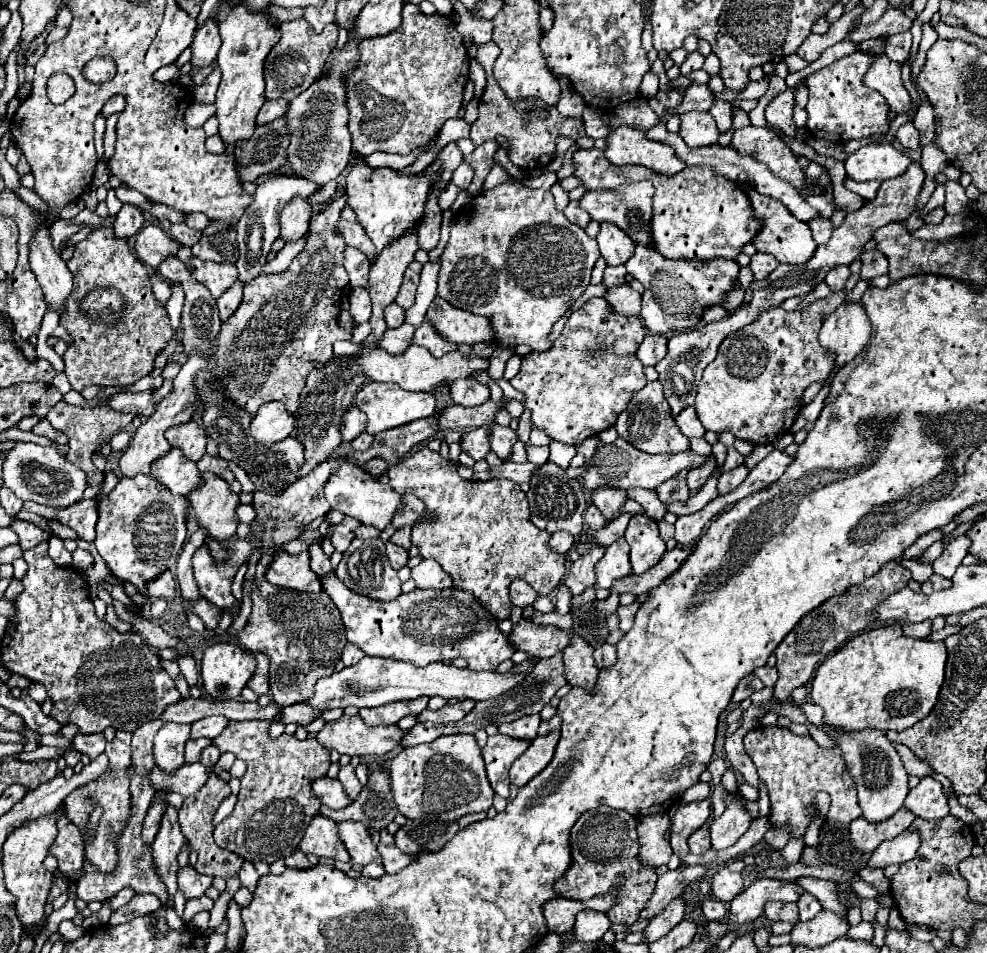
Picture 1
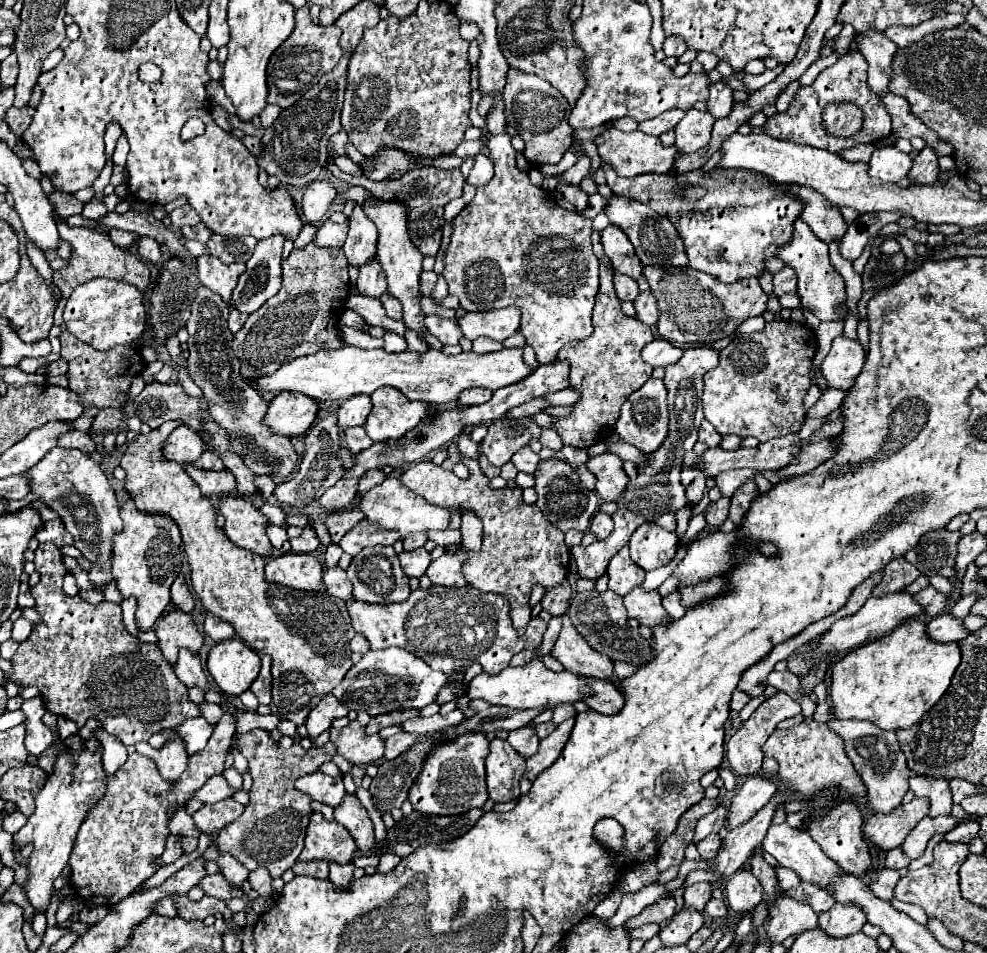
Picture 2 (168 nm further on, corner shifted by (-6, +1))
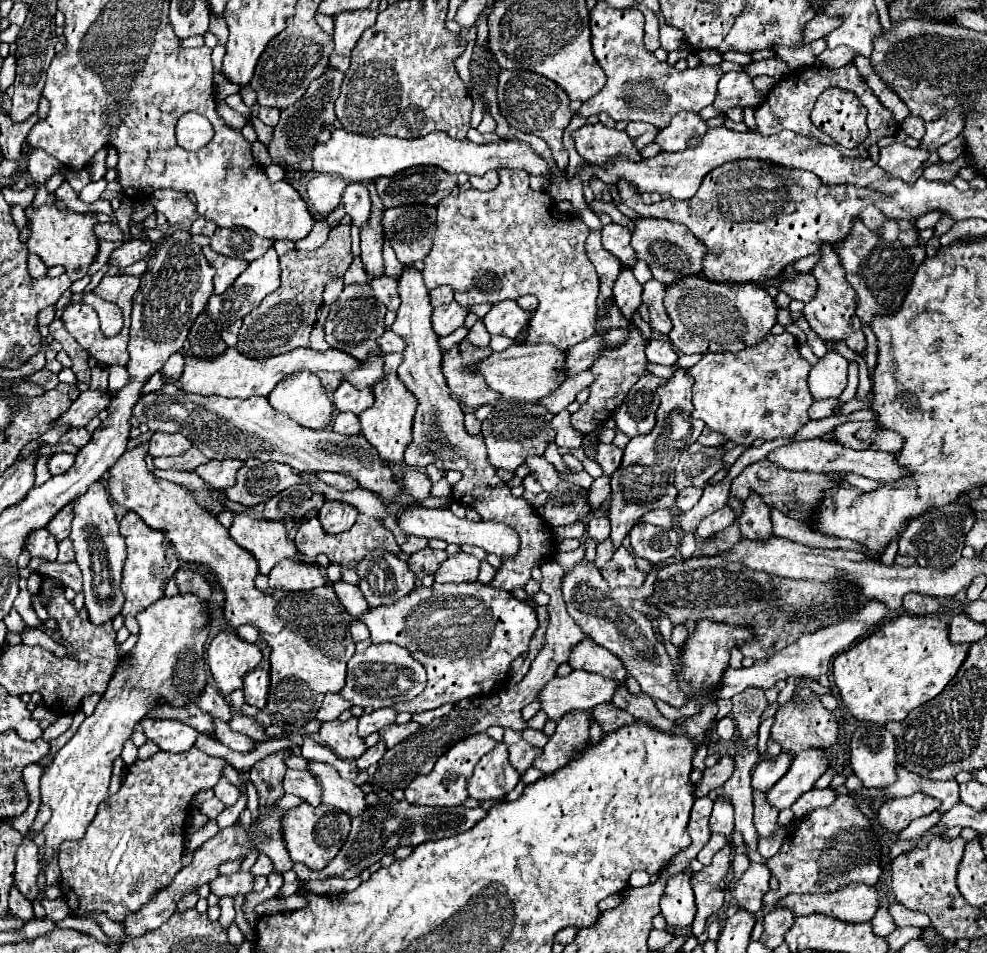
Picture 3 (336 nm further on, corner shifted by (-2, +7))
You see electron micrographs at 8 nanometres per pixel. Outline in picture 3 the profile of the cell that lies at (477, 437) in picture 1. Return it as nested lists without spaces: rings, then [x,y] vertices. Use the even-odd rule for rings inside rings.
[[[502,401],[482,421],[482,437],[488,447],[488,459],[496,469],[516,471],[528,457],[542,457],[546,447],[554,443],[556,431],[552,429],[552,417],[546,407],[526,401]]]

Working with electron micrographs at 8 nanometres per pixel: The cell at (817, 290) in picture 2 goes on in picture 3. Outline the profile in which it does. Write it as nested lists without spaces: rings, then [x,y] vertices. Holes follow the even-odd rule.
[[[822,245],[822,259],[820,263],[814,265],[812,275],[818,281],[818,293],[814,297],[814,301],[806,303],[804,307],[804,319],[808,321],[808,325],[812,327],[812,331],[824,341],[824,345],[834,351],[834,343],[836,341],[844,341],[854,353],[864,355],[866,351],[866,339],[862,333],[862,325],[860,319],[856,317],[856,305],[858,305],[858,297],[854,293],[854,289],[850,287],[850,283],[846,281],[846,271],[840,263],[838,253],[834,253],[834,249],[830,245]]]

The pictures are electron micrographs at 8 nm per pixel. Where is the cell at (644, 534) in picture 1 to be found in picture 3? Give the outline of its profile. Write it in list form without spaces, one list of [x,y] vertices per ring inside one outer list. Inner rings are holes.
[[[638,523],[630,531],[630,543],[632,543],[632,547],[634,547],[634,551],[636,551],[638,557],[648,559],[652,565],[668,565],[668,563],[674,561],[674,555],[678,553],[680,533],[676,529],[662,529],[662,527],[656,527],[656,525]]]

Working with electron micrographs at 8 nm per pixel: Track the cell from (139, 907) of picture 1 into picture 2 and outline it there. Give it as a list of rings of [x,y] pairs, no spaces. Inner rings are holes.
[[[162,899],[162,903],[158,903],[158,907],[154,907],[154,911],[158,915],[166,915],[166,917],[176,917],[178,911],[176,911],[176,905],[172,899]]]

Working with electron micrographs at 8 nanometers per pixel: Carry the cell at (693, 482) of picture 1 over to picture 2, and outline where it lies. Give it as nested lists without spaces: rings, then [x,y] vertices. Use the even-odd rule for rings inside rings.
[[[700,473],[688,487],[686,487],[686,497],[690,503],[698,503],[702,499],[702,493],[704,493],[704,487],[706,487],[706,477]]]

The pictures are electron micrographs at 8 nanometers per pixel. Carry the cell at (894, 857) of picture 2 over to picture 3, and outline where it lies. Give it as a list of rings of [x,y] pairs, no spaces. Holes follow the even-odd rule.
[[[936,811],[936,813],[928,815],[928,817],[922,817],[922,819],[912,821],[904,831],[898,833],[898,841],[902,841],[902,839],[918,839],[918,837],[922,837],[924,831],[928,831],[930,827],[934,827],[934,825],[940,821],[938,817],[942,817],[942,811]]]

